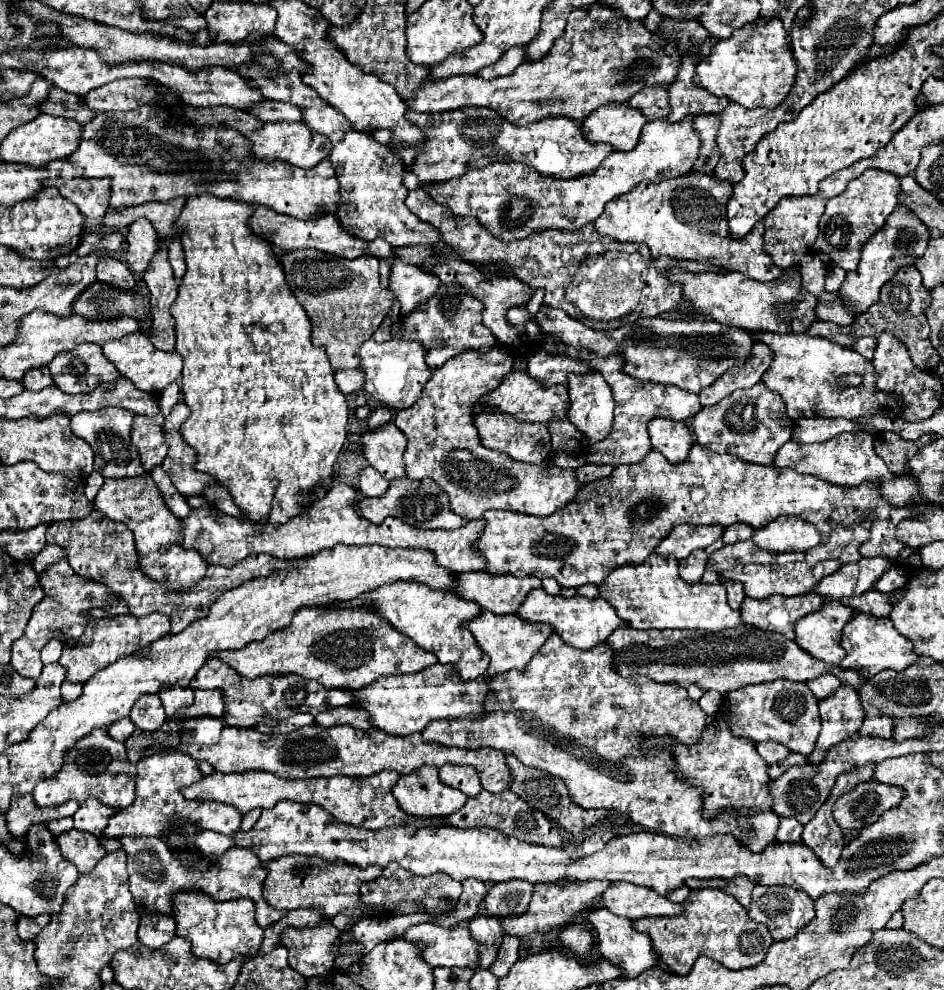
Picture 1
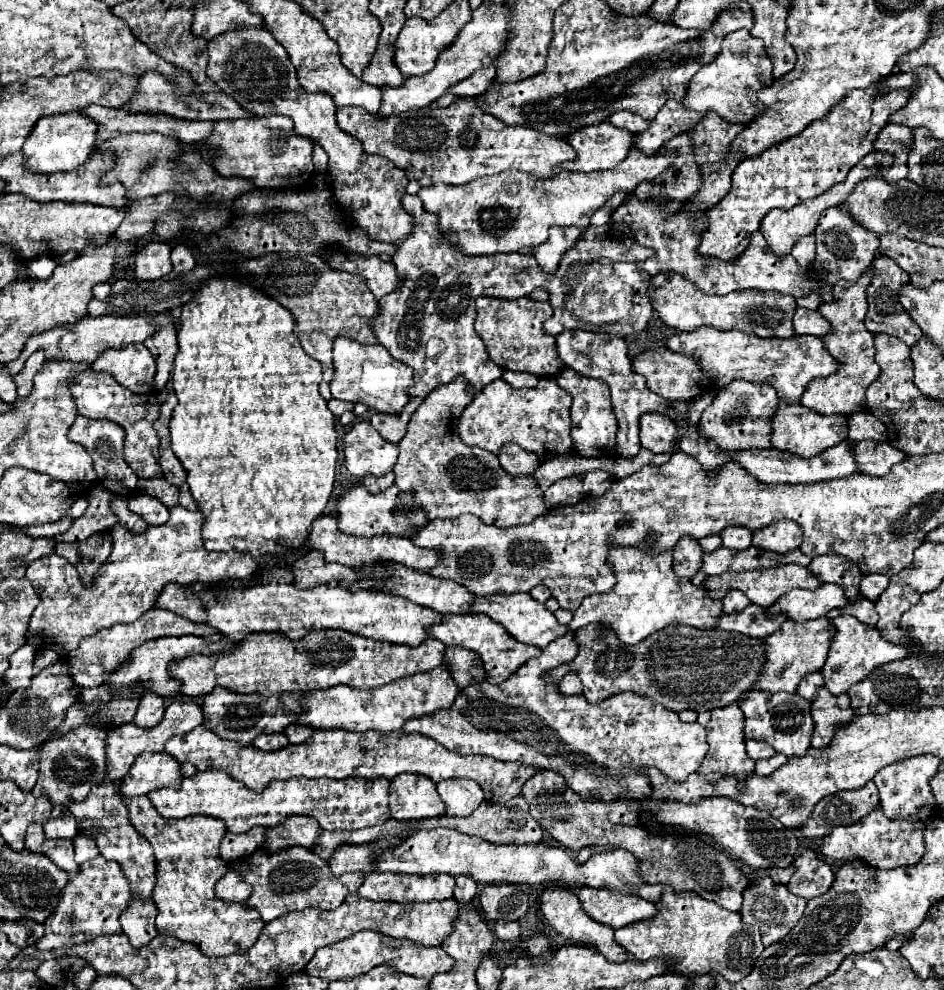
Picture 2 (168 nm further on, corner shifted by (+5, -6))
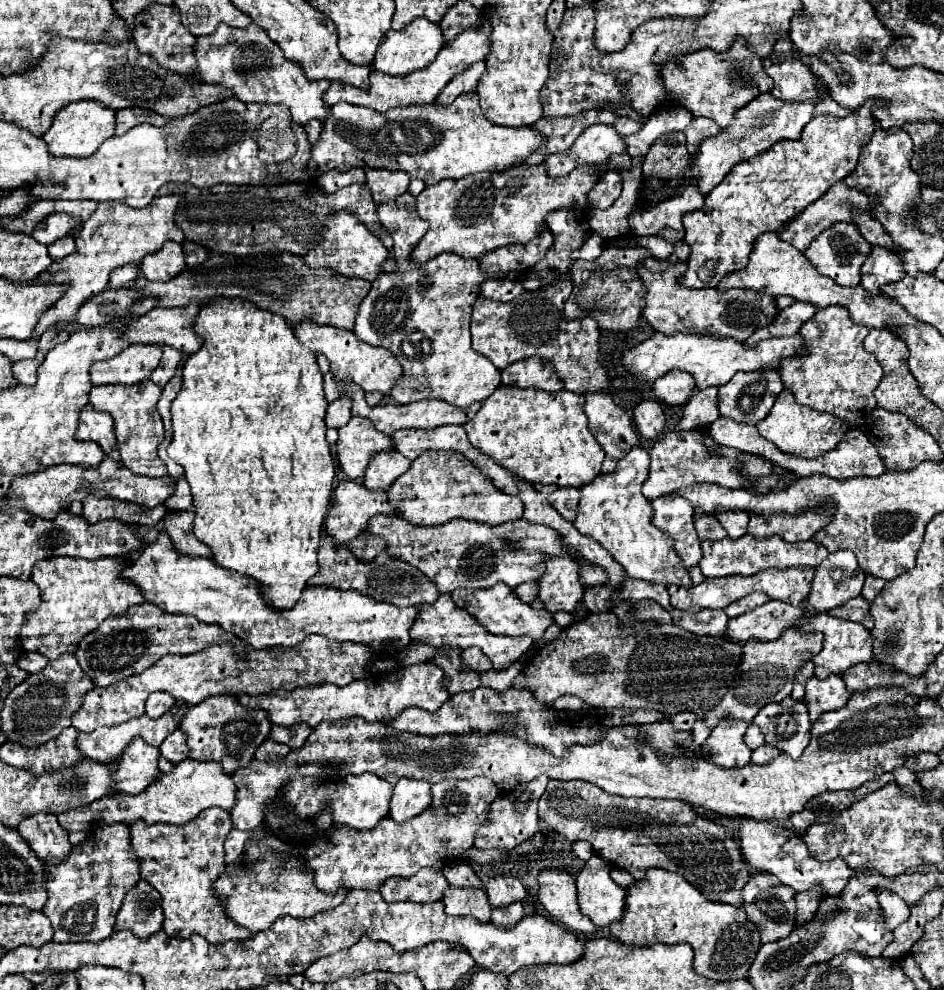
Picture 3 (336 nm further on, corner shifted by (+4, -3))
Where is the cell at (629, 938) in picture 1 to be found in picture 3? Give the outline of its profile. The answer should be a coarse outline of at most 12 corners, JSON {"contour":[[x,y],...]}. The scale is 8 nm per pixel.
{"contour":[[562,869],[538,875],[538,901],[566,929],[590,935],[574,877]]}

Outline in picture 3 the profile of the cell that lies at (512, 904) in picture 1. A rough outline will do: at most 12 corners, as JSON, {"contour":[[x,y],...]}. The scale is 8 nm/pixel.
{"contour":[[496,875],[486,883],[492,907],[506,907],[526,897],[520,879]]}

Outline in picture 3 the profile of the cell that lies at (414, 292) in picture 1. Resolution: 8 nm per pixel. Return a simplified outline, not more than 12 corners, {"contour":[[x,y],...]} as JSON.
{"contour":[[352,213],[324,221],[302,261],[374,281],[388,249]]}

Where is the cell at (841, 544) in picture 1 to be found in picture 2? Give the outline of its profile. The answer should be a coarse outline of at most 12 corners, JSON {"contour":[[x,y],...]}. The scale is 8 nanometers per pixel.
{"contour":[[839,554],[813,558],[807,568],[821,582],[859,596],[863,574]]}

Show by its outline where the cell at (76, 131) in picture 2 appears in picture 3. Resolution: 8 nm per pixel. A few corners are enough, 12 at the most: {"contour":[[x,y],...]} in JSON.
{"contour":[[76,101],[54,117],[52,155],[88,157],[114,135],[116,111]]}

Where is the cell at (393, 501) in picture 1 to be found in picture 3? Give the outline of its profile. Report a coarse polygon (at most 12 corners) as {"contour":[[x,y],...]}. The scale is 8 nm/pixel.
{"contour":[[340,481],[326,533],[348,543],[374,515],[394,515],[386,491]]}

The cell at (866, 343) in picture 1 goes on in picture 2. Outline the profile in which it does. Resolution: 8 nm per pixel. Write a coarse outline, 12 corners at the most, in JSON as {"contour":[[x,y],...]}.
{"contour":[[837,282],[819,306],[831,322],[823,342],[841,362],[809,382],[801,404],[819,414],[865,410],[879,376],[865,330],[867,286]]}

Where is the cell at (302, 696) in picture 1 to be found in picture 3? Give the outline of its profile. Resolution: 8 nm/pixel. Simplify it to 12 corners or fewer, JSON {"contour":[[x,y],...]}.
{"contour":[[230,695],[190,707],[190,759],[250,765],[272,723]]}

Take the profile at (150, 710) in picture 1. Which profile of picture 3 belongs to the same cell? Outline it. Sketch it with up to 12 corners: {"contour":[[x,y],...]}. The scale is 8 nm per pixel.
{"contour":[[152,693],[146,715],[160,717],[174,707],[170,693]]}

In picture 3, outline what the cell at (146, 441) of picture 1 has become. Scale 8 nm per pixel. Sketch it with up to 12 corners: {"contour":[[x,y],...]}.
{"contour":[[92,387],[90,405],[114,419],[120,461],[166,477],[158,459],[160,387]]}

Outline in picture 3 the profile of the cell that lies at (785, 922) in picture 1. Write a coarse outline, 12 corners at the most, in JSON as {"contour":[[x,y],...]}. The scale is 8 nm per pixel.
{"contour":[[754,873],[742,907],[762,943],[790,935],[796,919],[792,887]]}

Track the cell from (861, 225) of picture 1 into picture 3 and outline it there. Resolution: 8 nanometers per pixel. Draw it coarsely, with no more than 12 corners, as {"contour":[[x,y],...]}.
{"contour":[[836,223],[804,255],[836,283],[860,283],[872,245]]}

